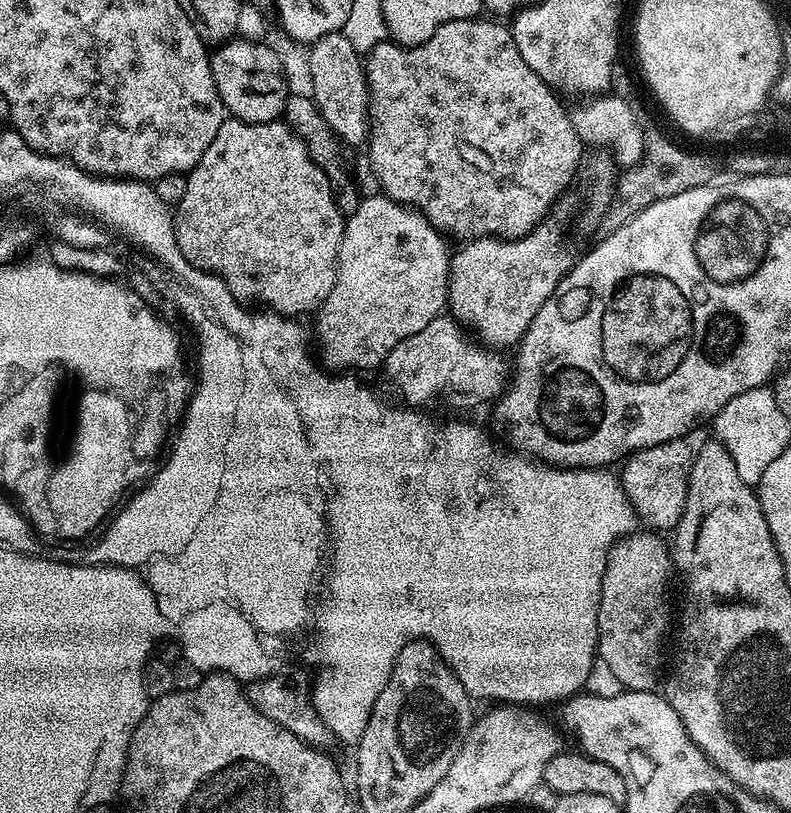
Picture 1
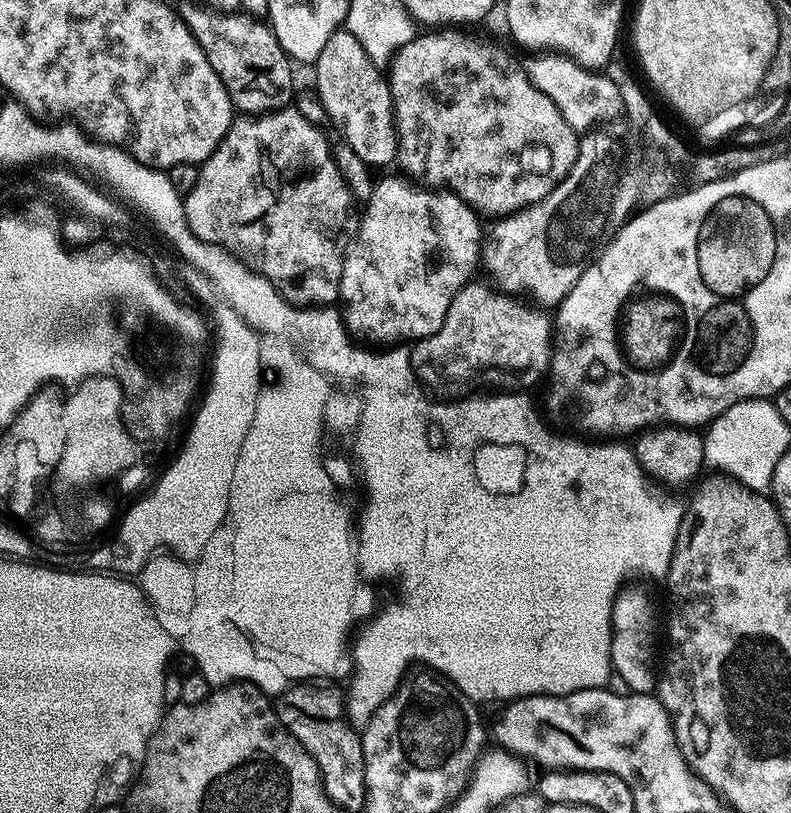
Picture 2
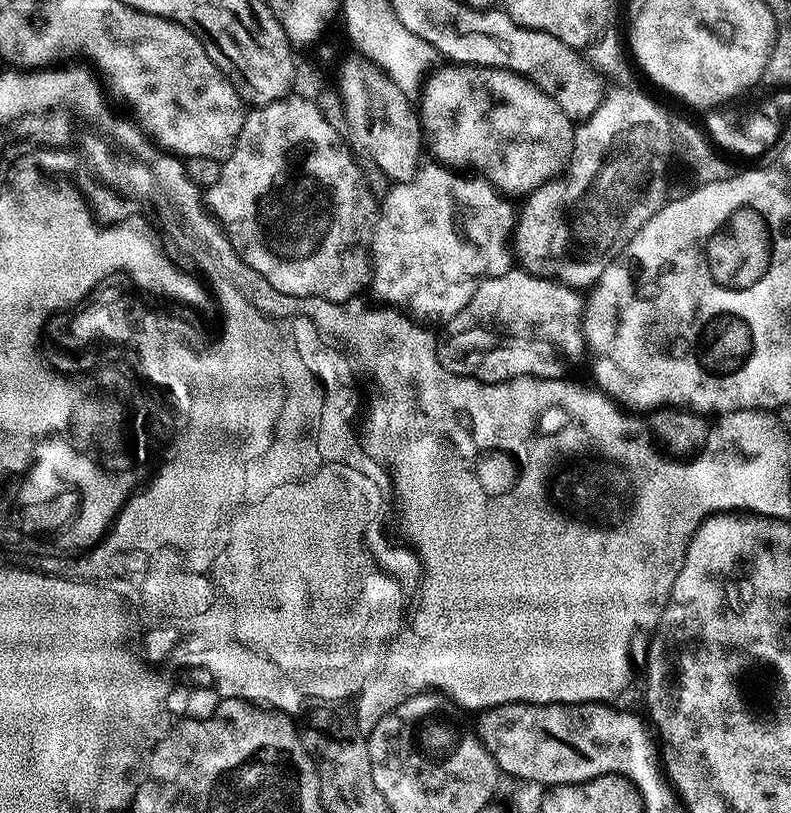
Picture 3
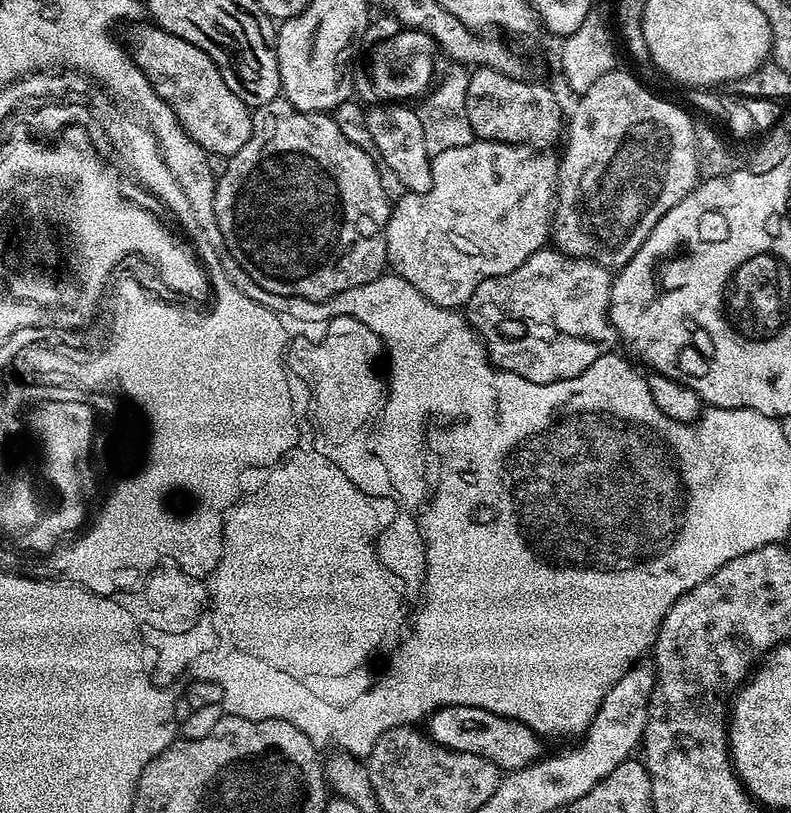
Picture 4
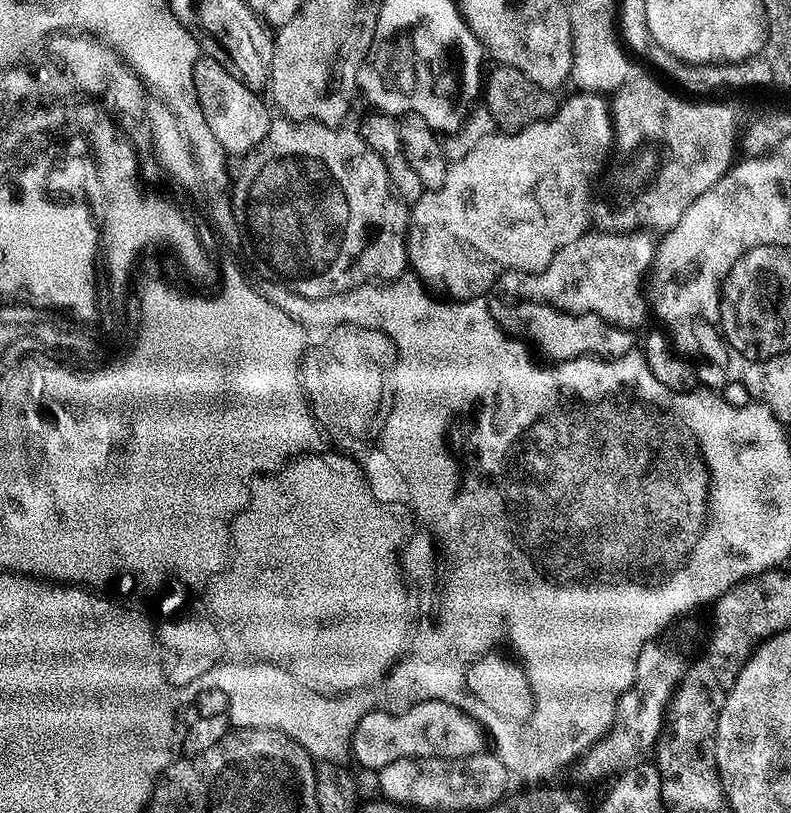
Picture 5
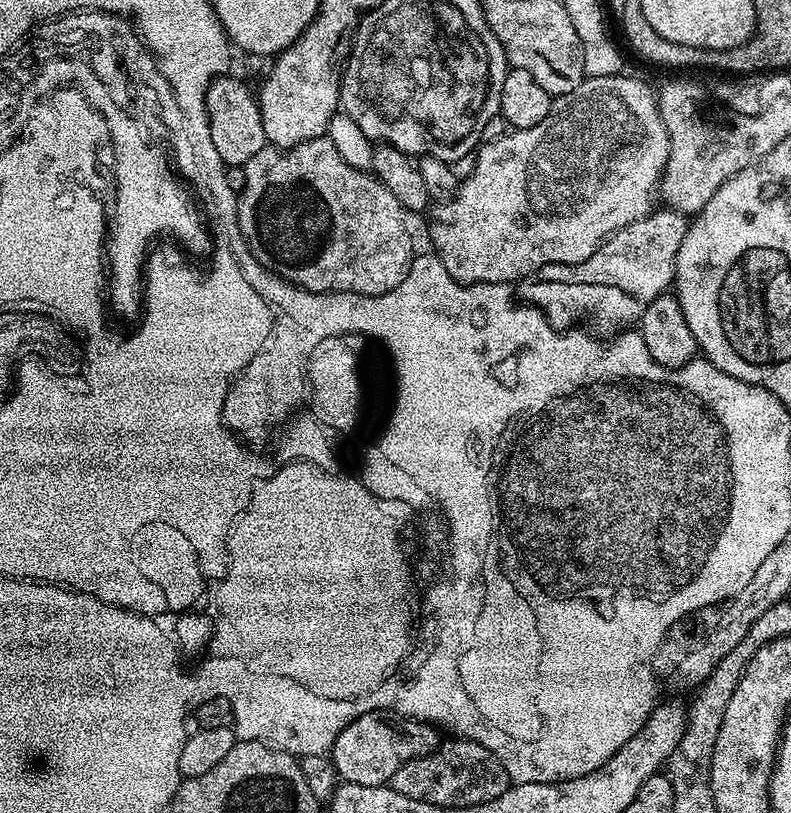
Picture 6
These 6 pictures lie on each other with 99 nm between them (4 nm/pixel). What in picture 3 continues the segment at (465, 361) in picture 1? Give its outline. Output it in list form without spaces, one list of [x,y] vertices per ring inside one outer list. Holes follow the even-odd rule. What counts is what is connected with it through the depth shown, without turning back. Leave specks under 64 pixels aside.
[[[513,266],[506,274],[481,280],[466,306],[462,306],[443,325],[444,331],[439,333],[438,339],[448,342],[448,350],[452,354],[456,350],[470,350],[470,356],[494,358],[494,378],[490,378],[490,384],[496,384],[496,378],[512,380],[516,376],[538,376],[541,380],[564,378],[586,356],[584,302],[585,297],[570,285],[562,284],[555,278],[537,276],[520,266]]]

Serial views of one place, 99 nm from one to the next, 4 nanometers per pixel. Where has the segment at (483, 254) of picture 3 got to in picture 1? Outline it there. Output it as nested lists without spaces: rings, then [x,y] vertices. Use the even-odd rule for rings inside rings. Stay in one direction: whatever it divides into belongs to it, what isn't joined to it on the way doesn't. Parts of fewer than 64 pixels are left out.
[[[383,194],[375,195],[365,195],[361,199],[358,210],[351,212],[347,219],[345,219],[344,233],[342,234],[342,242],[340,243],[340,258],[336,261],[336,281],[330,290],[330,294],[324,299],[323,304],[320,305],[314,316],[314,319],[316,319],[316,336],[320,339],[321,357],[319,356],[319,359],[332,370],[360,370],[356,368],[379,369],[390,354],[390,350],[394,350],[394,346],[398,346],[398,342],[402,342],[402,338],[410,338],[410,334],[418,334],[418,330],[430,326],[430,322],[434,322],[434,318],[445,311],[448,302],[448,275],[452,269],[453,253],[451,251],[448,252],[447,242],[449,243],[449,241],[446,239],[445,233],[434,227],[424,217],[423,212],[410,208],[406,204],[399,204],[396,200],[391,200],[389,196]]]

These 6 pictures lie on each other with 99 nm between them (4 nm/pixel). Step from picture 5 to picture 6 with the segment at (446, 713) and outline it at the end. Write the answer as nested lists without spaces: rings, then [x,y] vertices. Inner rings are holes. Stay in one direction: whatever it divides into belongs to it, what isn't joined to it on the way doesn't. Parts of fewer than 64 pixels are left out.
[[[376,714],[359,716],[352,720],[339,734],[330,753],[337,777],[345,784],[358,786],[387,785],[397,770],[408,760],[430,754],[440,747],[442,736],[427,722],[404,720],[400,724],[387,724],[387,719]]]

